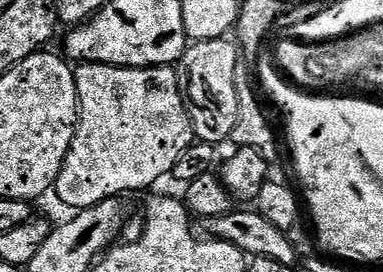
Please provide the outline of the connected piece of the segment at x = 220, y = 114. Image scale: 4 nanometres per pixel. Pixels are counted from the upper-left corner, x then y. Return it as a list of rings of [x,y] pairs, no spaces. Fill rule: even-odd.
[[[228,37],[193,42],[182,56],[177,70],[181,95],[191,116],[193,133],[202,142],[228,143],[239,120],[239,92],[235,88],[235,72],[239,69],[239,47]]]

